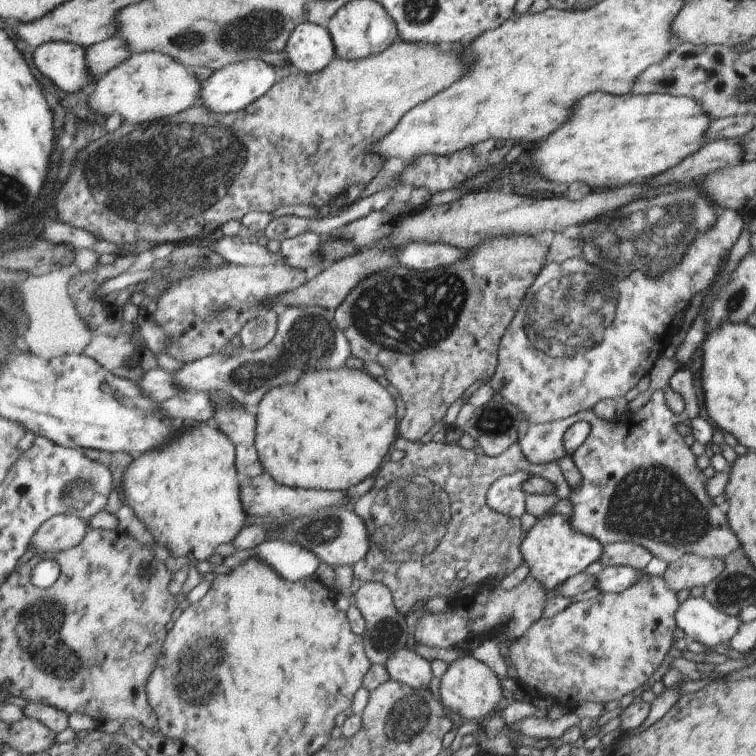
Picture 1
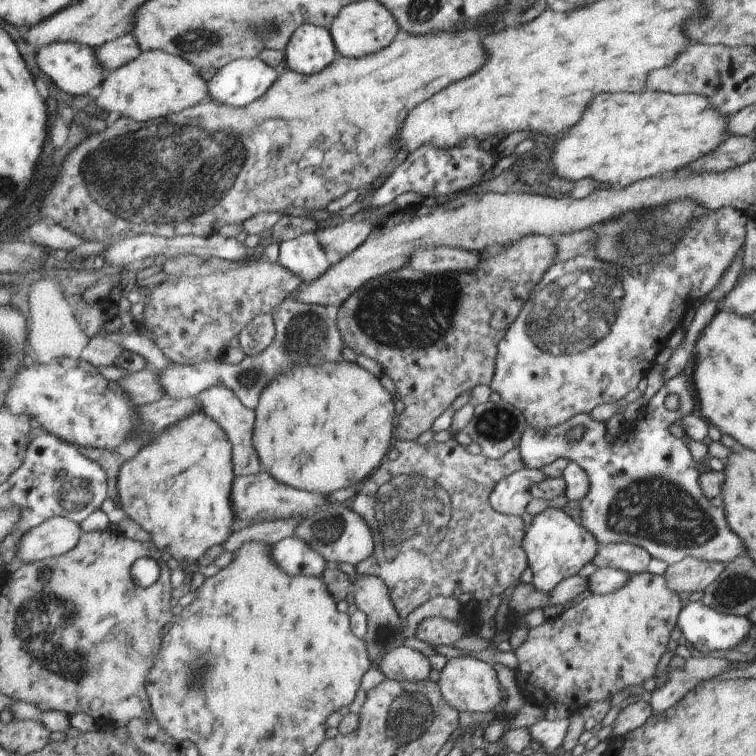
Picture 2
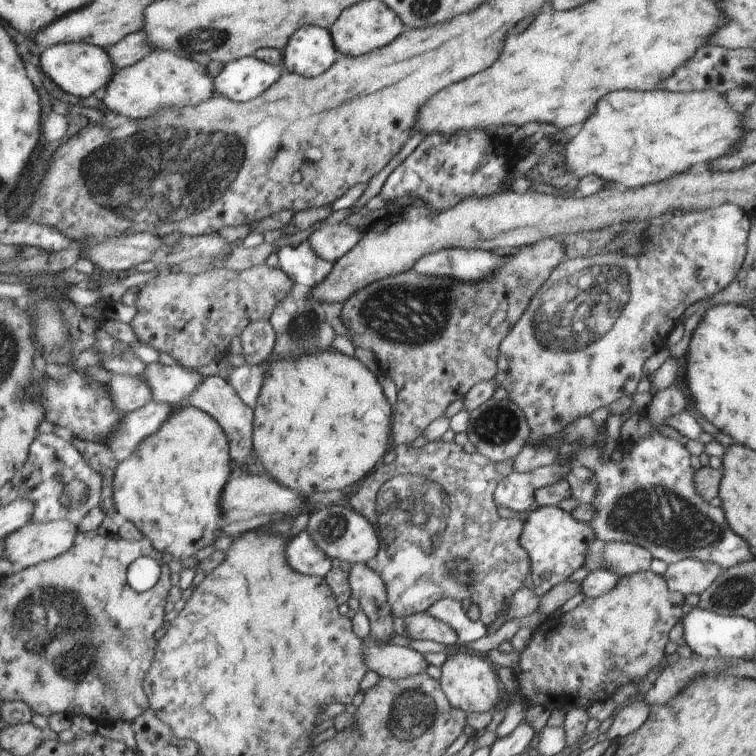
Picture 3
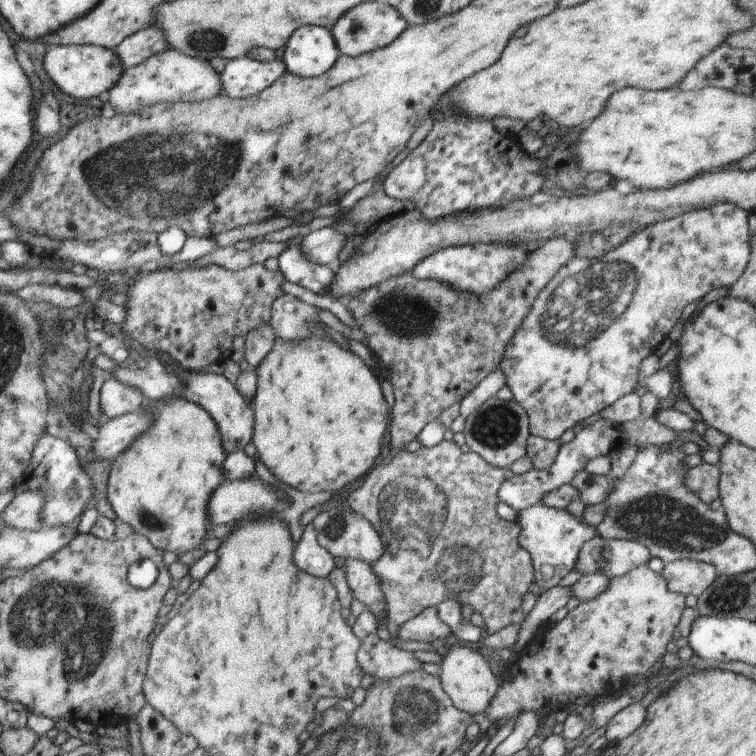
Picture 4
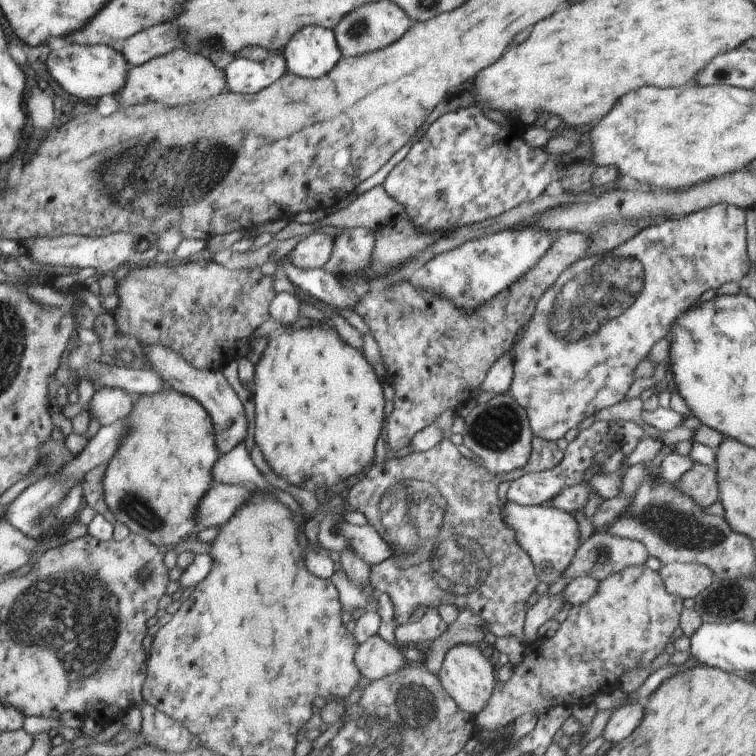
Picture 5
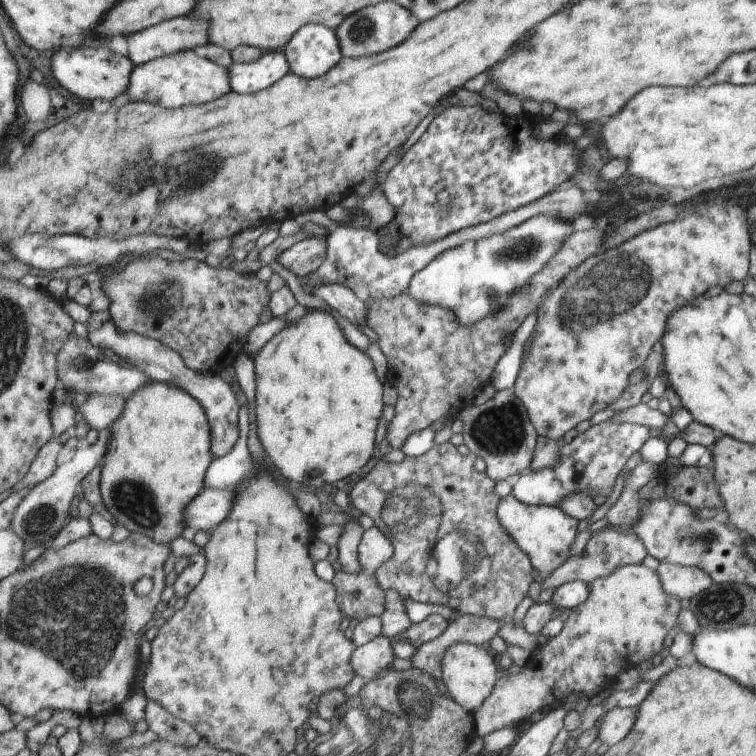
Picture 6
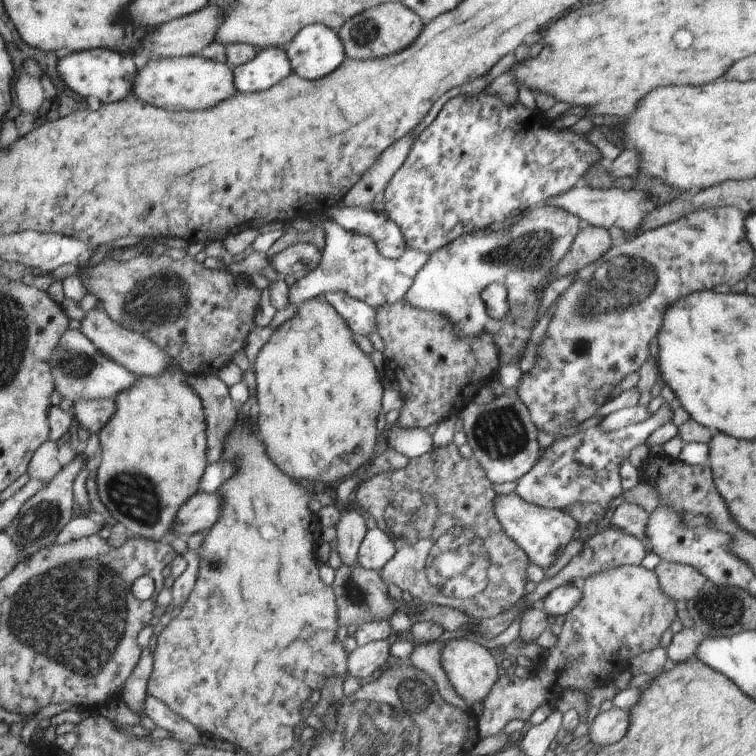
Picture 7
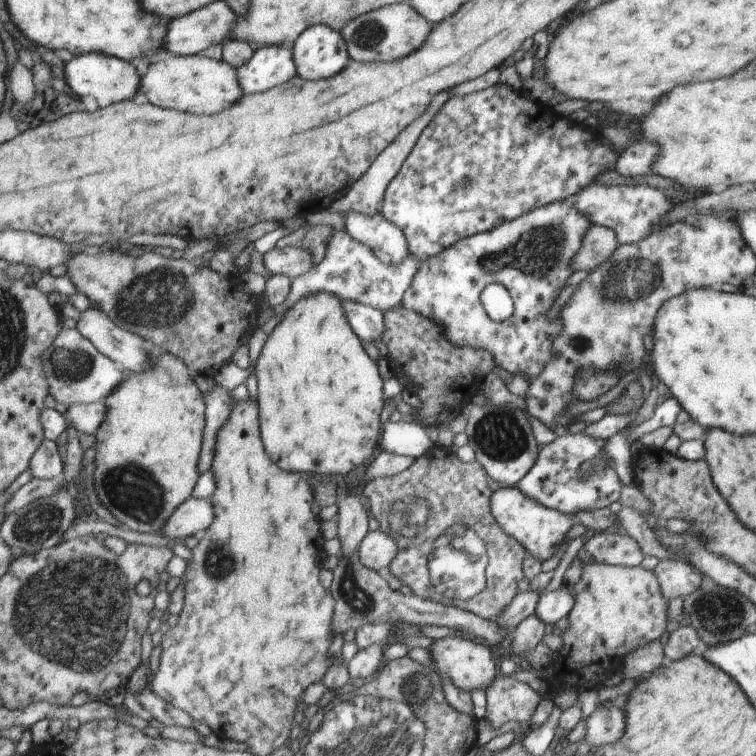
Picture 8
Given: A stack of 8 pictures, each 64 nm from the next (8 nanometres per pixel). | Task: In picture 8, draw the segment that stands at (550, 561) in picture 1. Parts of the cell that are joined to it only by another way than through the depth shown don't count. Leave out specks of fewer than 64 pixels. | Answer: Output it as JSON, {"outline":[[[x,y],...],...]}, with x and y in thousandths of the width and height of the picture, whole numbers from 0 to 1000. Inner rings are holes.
{"outline":[[[660,643],[652,651],[649,671],[665,704],[693,720],[698,725],[698,730],[713,738],[716,743],[720,743],[735,730],[735,725],[746,718],[747,709],[762,692],[758,684],[738,677],[735,673],[725,672],[709,660],[702,660],[685,643]]]}

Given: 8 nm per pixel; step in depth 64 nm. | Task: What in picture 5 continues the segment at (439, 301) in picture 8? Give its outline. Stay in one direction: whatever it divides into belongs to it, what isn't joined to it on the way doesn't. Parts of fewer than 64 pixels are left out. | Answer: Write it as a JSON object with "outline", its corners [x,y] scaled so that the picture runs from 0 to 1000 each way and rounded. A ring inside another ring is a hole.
{"outline":[[[696,299],[690,304],[673,303],[642,315],[619,317],[598,331],[577,336],[571,344],[545,360],[540,369],[550,381],[574,386],[577,392],[587,392],[598,402],[608,405],[608,410],[622,415],[708,354],[714,341],[728,331],[737,312],[738,308],[731,313],[725,304]]]}

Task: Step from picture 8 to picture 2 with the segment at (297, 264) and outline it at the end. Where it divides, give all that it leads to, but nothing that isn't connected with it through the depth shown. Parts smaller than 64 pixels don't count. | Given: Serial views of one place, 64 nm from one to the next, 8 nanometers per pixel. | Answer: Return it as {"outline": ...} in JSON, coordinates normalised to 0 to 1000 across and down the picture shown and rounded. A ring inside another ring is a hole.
{"outline":[[[456,291],[447,299],[417,307],[421,323],[429,328],[438,351],[450,347],[489,315],[496,298],[489,291],[470,294]]]}

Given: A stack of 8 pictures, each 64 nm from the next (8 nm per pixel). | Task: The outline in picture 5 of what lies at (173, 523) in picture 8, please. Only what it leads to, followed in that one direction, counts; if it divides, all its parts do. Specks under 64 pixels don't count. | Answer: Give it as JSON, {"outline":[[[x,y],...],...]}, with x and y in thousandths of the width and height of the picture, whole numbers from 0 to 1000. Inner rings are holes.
{"outline":[[[286,640],[274,651],[266,664],[266,672],[259,672],[259,690],[271,700],[294,696],[325,667],[341,648],[328,648],[312,640]]]}

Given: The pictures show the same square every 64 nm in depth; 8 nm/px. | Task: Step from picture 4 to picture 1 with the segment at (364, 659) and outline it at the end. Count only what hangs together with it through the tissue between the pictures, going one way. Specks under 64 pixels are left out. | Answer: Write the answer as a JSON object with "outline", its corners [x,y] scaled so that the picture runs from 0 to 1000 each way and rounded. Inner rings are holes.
{"outline":[[[540,856],[530,857],[517,865],[508,880],[516,898],[544,906],[546,911],[567,909],[569,899],[571,899],[569,874]]]}

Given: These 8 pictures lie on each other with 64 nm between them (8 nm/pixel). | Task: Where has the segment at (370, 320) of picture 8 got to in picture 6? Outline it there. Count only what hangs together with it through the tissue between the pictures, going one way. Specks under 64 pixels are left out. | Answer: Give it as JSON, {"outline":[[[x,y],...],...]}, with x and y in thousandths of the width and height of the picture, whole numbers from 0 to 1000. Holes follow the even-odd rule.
{"outline":[[[442,373],[423,376],[413,389],[426,396],[458,423],[463,423],[466,430],[484,427],[484,415],[487,415],[484,401],[479,399],[460,378],[442,376]]]}

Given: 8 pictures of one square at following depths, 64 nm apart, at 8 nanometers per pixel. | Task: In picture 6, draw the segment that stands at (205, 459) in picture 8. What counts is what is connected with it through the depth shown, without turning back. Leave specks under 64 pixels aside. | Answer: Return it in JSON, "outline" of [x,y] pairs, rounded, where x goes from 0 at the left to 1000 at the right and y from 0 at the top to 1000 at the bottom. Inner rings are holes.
{"outline":[[[146,410],[123,413],[122,418],[119,419],[116,433],[118,447],[126,462],[126,466],[132,466],[139,460],[146,460],[151,463],[159,475],[164,474],[163,479],[167,481],[173,481],[179,487],[185,487],[185,489],[196,492],[196,495],[201,497],[201,504],[220,505],[222,508],[228,508],[228,511],[233,509],[233,513],[238,513],[238,516],[249,519],[249,521],[257,525],[258,529],[265,530],[265,534],[269,537],[269,540],[274,542],[274,553],[279,561],[279,573],[283,574],[279,593],[280,599],[284,601],[284,607],[292,606],[294,603],[302,601],[302,598],[307,597],[307,593],[310,593],[312,585],[315,585],[317,574],[315,563],[315,546],[317,537],[313,524],[307,516],[307,508],[299,505],[291,493],[279,493],[278,491],[258,492],[257,489],[249,487],[246,481],[243,481],[243,476],[241,476],[238,468],[234,468],[228,460],[225,460],[225,458],[210,452],[209,448],[201,448],[200,446],[183,442],[183,439],[161,439],[161,437],[159,437],[159,434],[155,431],[155,427],[151,425]]]}

